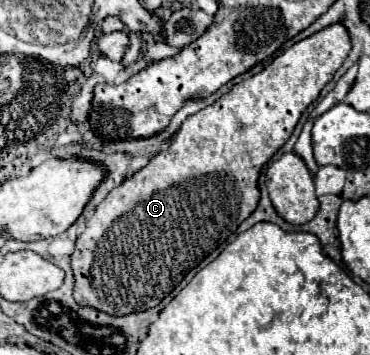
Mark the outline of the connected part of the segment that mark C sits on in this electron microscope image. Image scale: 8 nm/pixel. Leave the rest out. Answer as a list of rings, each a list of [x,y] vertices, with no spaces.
[[[339,23],[331,25],[295,43],[261,73],[237,83],[219,101],[183,121],[169,147],[161,149],[141,171],[115,187],[97,205],[93,217],[87,219],[85,231],[77,237],[71,255],[75,301],[113,317],[147,311],[159,305],[193,267],[227,241],[227,237],[255,211],[259,201],[257,179],[261,167],[291,137],[301,113],[333,79],[335,71],[347,59],[349,49],[351,41],[347,29]]]

